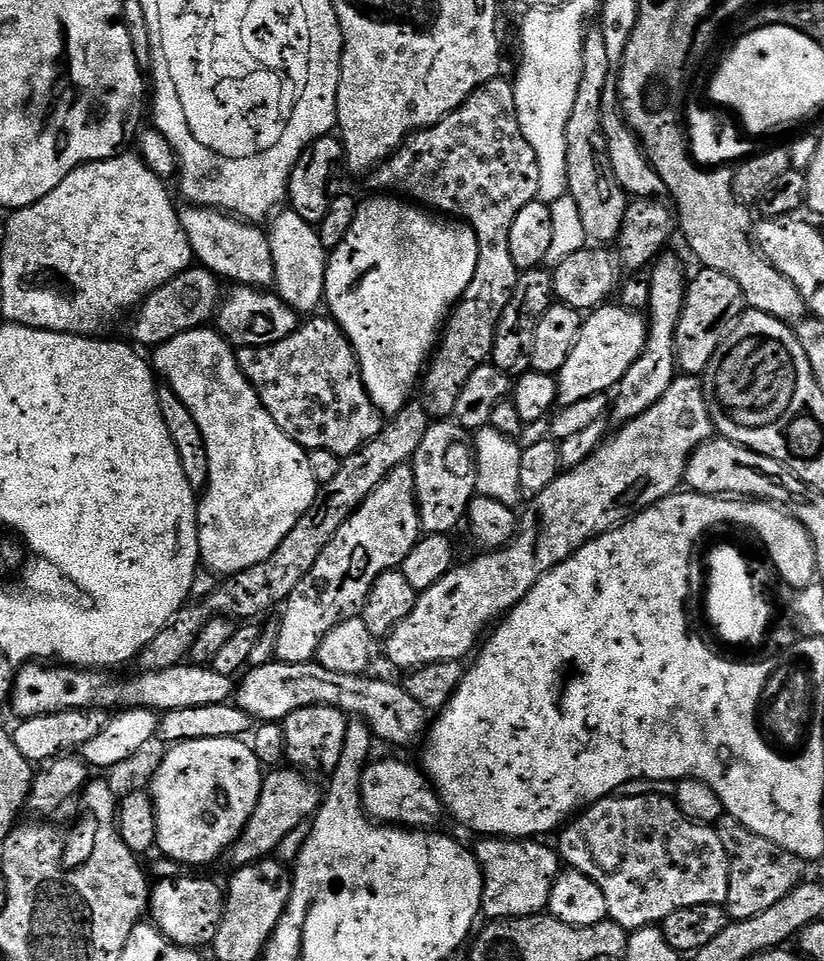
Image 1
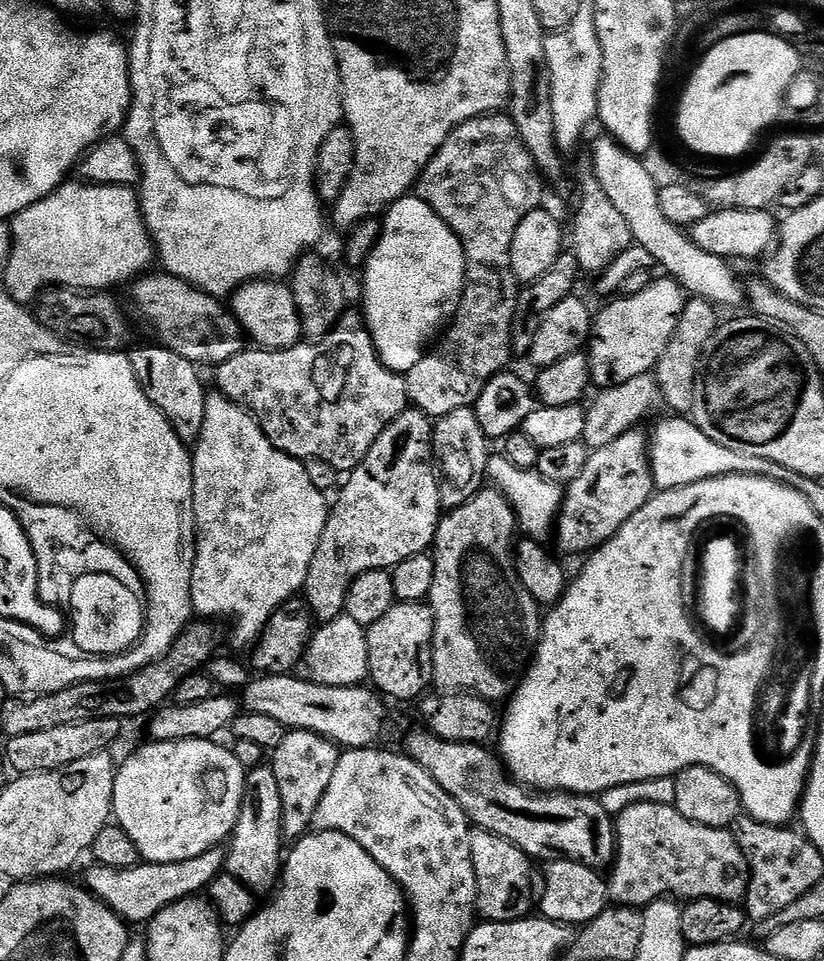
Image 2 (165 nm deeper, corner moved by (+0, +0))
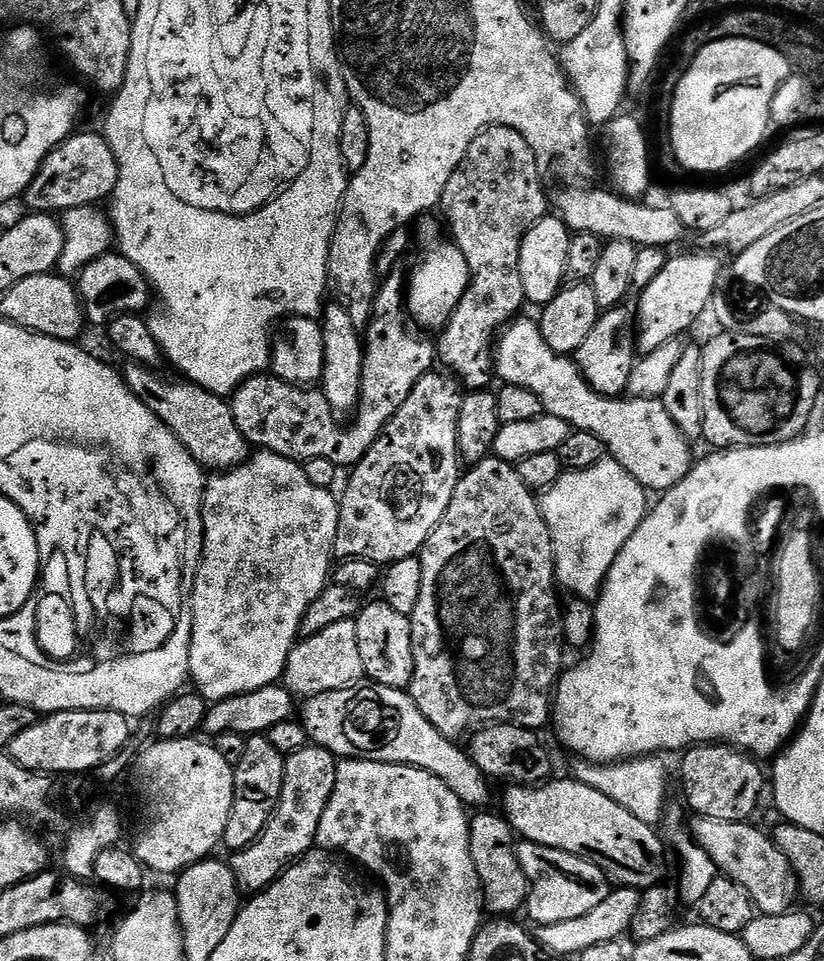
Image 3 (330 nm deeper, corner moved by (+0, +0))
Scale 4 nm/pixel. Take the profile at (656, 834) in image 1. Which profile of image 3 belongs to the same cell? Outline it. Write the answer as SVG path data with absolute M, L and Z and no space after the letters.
M703 818L693 821L693 824L690 824L693 840L702 846L702 850L706 850L706 854L710 854L710 858L723 875L731 878L746 892L757 913L765 916L786 914L797 907L800 883L796 872L790 866L786 854L778 850L767 831L759 832L752 822L731 824Z

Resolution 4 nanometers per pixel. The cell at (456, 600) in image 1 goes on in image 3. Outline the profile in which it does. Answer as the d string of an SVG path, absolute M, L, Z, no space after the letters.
M383 602L365 603L356 616L358 634L358 655L362 657L365 677L369 681L407 689L414 674L414 642L412 641L412 622L409 617L398 614Z

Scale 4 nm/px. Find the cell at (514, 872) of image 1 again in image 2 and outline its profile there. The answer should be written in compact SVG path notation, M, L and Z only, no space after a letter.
M476 830L472 833L472 861L476 871L476 911L485 921L510 922L533 915L538 900L538 876L532 873L533 857L498 834Z

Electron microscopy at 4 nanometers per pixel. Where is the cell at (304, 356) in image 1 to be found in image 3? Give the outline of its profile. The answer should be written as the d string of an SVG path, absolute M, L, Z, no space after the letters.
M393 274L376 289L372 319L368 321L363 341L364 369L360 406L354 416L356 424L345 426L337 420L323 391L287 384L277 376L261 374L245 381L230 397L238 430L242 430L249 445L284 456L287 460L303 462L310 458L326 458L337 466L359 464L394 414L402 410L402 402L410 398L410 390L414 390L414 386L418 386L421 378L433 371L437 363L437 345L419 334L424 335L410 319L406 307L405 277Z

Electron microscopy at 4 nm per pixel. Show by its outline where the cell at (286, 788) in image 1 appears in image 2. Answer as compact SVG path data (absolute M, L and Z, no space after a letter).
M218 847L206 850L206 854L198 854L198 858L186 858L186 862L142 862L130 870L92 866L82 879L82 884L118 913L121 920L132 926L144 926L162 910L166 910L166 906L179 900L199 897L225 868L226 852L223 847Z

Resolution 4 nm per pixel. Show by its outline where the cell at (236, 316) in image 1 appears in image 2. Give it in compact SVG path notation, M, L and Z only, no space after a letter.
M163 270L149 271L131 281L131 288L131 311L136 311L148 323L149 330L156 335L153 337L164 347L174 350L174 354L182 354L182 358L198 366L215 366L244 351L244 328L221 297L211 296L190 282Z

